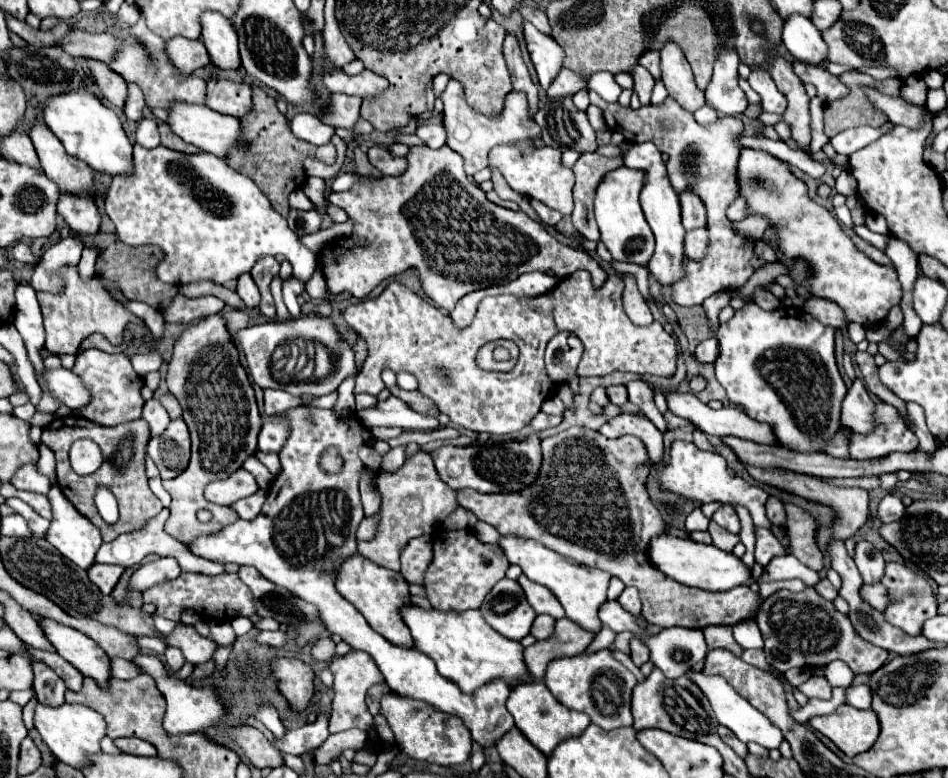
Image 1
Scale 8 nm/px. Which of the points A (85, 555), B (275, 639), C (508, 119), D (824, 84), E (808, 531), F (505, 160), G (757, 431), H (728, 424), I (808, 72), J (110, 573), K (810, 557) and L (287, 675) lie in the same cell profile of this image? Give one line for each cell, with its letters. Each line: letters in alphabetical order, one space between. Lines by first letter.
A
B
C
D I
E K
F
G H
J
L

